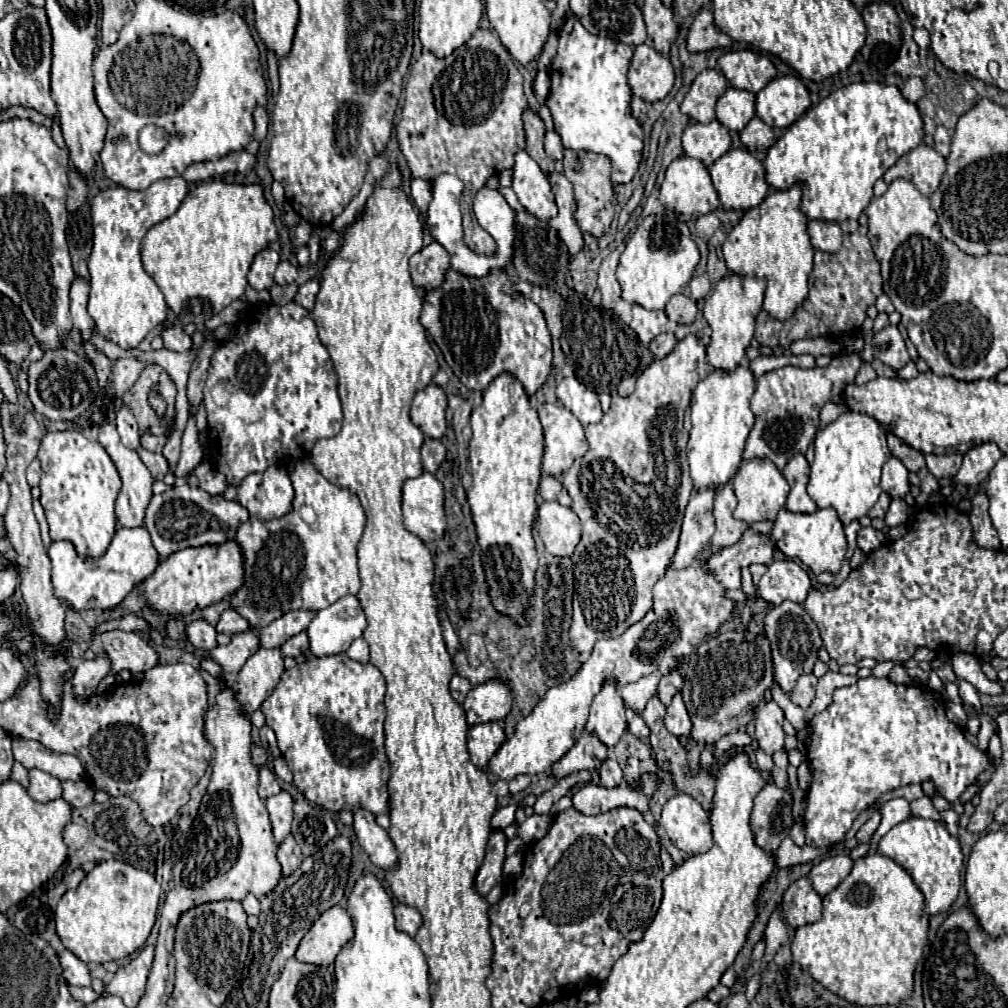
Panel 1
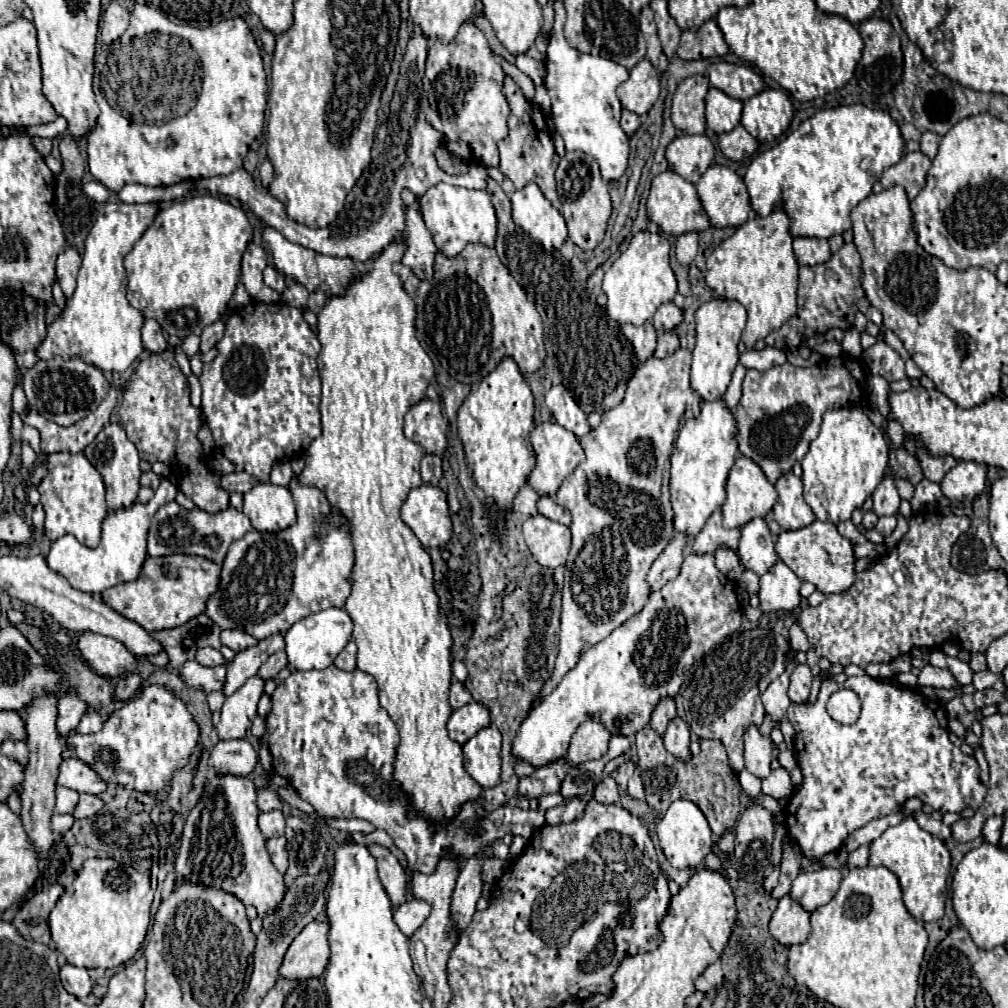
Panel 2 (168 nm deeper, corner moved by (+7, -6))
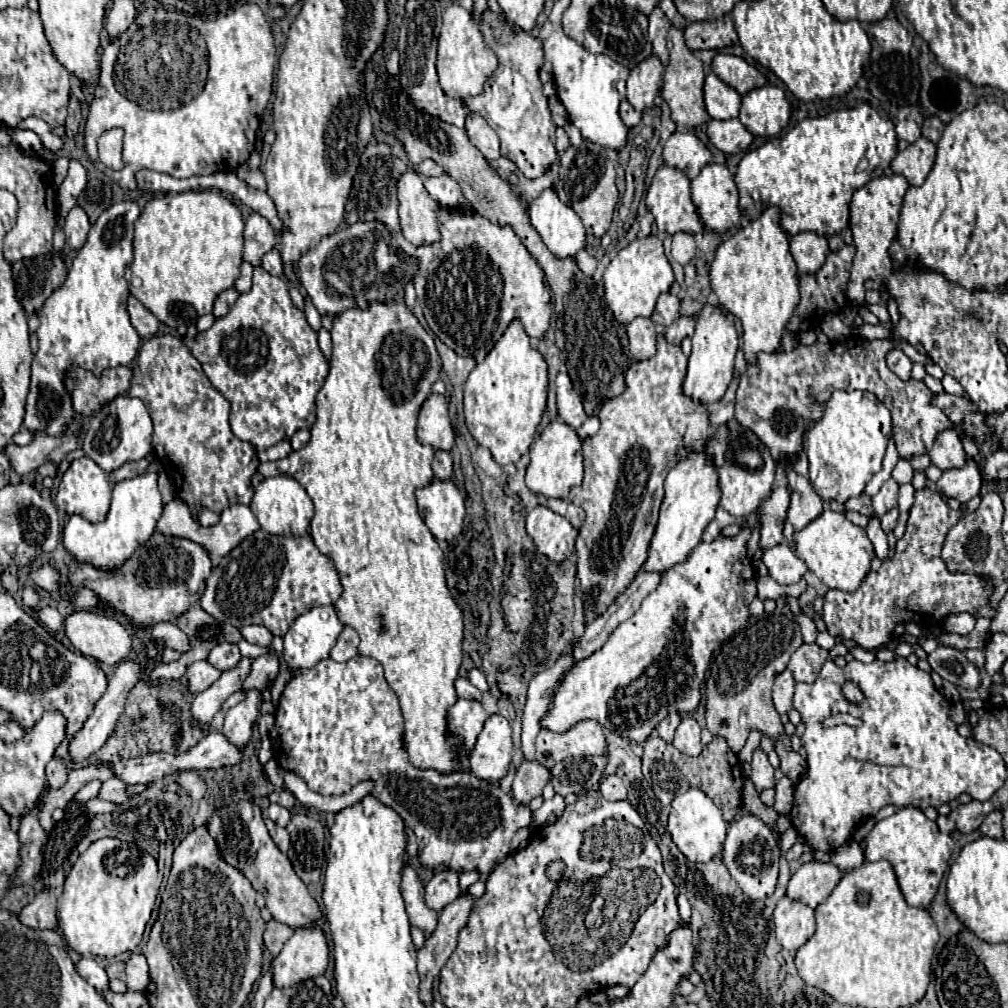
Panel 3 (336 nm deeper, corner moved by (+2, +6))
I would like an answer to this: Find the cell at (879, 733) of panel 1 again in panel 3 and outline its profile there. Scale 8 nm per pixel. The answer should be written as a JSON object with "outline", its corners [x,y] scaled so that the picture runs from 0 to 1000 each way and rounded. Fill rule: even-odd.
{"outline":[[[896,652],[884,658],[868,654],[862,660],[846,654],[836,664],[832,664],[826,656],[820,656],[807,678],[789,680],[787,703],[795,707],[795,715],[799,719],[795,737],[801,745],[801,767],[789,779],[785,816],[805,842],[820,846],[828,844],[834,836],[842,834],[848,820],[856,813],[868,811],[878,799],[908,799],[920,803],[949,793],[953,787],[961,787],[969,795],[981,795],[999,773],[999,763],[993,749],[981,739],[953,731],[949,727],[949,719],[941,711],[941,695],[928,684],[924,670],[910,664]],[[840,674],[854,682],[858,689],[854,699],[844,699],[834,689],[834,680]],[[830,707],[842,707],[850,711],[854,713],[854,719],[818,721],[816,715]]]}

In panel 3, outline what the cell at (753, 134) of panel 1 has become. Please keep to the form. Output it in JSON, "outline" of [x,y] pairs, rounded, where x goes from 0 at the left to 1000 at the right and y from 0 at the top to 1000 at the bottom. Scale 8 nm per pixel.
{"outline":[[[721,118],[721,120],[703,120],[701,122],[701,134],[705,142],[715,148],[717,152],[733,152],[741,150],[747,142],[747,134],[733,118]]]}

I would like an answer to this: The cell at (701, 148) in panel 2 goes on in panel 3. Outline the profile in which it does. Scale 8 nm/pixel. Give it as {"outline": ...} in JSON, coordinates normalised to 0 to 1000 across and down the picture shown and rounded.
{"outline":[[[670,130],[658,146],[658,158],[688,178],[705,160],[705,150],[688,130]]]}

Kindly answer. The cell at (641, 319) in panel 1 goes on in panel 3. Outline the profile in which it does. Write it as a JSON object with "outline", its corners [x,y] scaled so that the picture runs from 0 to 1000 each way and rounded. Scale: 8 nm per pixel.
{"outline":[[[632,314],[622,322],[624,348],[632,358],[644,356],[650,352],[652,330],[654,330],[654,324],[644,314]]]}

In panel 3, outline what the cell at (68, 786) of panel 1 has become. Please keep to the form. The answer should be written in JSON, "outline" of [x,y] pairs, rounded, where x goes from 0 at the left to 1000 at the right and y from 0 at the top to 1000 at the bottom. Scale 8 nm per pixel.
{"outline":[[[106,773],[100,777],[100,783],[98,783],[98,793],[102,795],[110,795],[110,797],[122,797],[126,793],[124,789],[124,777],[120,777],[118,773]]]}

